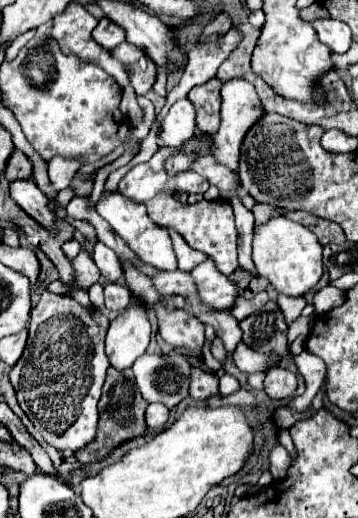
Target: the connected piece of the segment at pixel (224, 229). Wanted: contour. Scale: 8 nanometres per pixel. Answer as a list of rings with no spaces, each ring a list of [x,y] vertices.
[[[154,195],[150,201],[144,201],[150,219],[164,227],[170,229],[174,227],[184,241],[206,255],[210,255],[218,267],[220,273],[232,275],[238,269],[238,259],[236,259],[236,241],[238,241],[238,231],[234,227],[234,213],[232,207],[226,199],[214,199],[214,201],[198,201],[194,205],[190,203],[178,203],[174,195]]]

